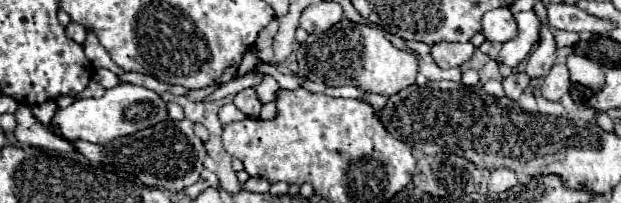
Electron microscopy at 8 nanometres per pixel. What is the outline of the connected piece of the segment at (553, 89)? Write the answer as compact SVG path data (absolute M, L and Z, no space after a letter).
M555 64L551 68L551 72L545 76L543 80L543 86L541 86L541 92L543 92L543 98L551 100L551 102L559 102L563 94L569 92L569 70L565 64Z

